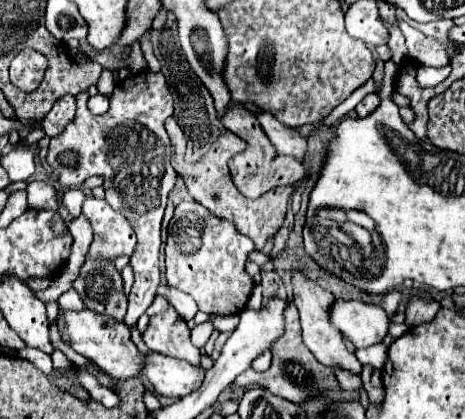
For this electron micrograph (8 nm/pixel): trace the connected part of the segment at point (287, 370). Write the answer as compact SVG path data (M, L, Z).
M289 305L289 309L285 311L285 335L283 339L279 339L279 343L275 343L273 347L273 363L267 371L255 371L255 369L247 369L243 371L237 379L235 385L239 387L251 387L251 385L261 385L267 387L273 395L289 399L293 403L303 403L309 397L319 395L323 389L339 389L341 385L337 383L335 373L329 367L323 367L315 355L311 355L311 351L305 347L305 343L301 341L301 325L299 325L299 313L295 305Z

